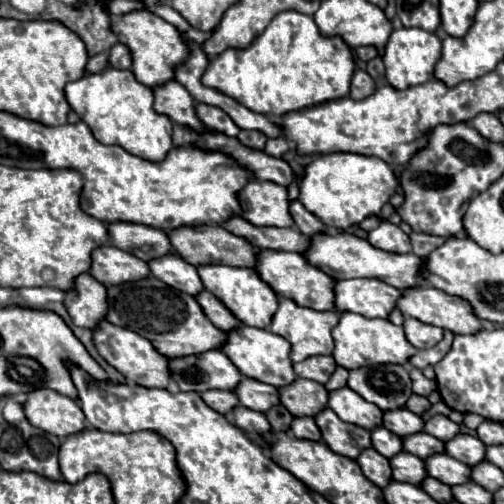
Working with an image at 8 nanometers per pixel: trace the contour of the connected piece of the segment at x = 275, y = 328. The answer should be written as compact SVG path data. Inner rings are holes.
M279 298L279 308L271 320L269 330L283 336L289 344L291 344L291 360L293 362L301 362L309 356L329 356L333 352L333 338L331 338L331 330L337 326L339 322L339 314L335 310L313 310L313 308L303 308L297 306L293 300L289 298Z

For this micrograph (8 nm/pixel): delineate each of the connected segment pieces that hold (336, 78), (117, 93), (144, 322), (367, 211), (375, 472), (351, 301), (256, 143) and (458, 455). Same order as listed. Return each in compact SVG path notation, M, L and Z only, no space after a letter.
M287 10L277 14L265 32L247 48L227 48L217 54L209 62L201 82L235 98L253 112L279 118L285 112L347 96L353 70L355 62L351 50L341 38L321 36L311 16Z
M109 66L99 74L85 74L65 86L65 98L101 144L117 144L151 162L159 162L173 148L173 122L165 114L157 114L153 110L153 90L137 82L131 70L117 70Z
M149 276L135 282L125 282L117 286L107 286L107 322L133 330L139 336L147 338L157 352L167 358L201 354L211 348L219 348L225 342L225 334L217 330L205 314L201 314L201 306L189 294L173 290L161 280Z
M333 152L315 158L305 166L299 182L299 202L315 214L327 228L347 230L371 214L379 214L381 206L395 194L397 178L387 162L373 156Z
M365 448L359 456L357 456L357 464L361 466L363 474L379 488L387 486L387 482L391 480L391 466L389 460L385 456L381 456L377 450L373 448Z
M377 278L335 280L335 308L355 312L365 318L387 318L401 292Z
M241 130L237 134L239 142L249 146L249 148L255 148L255 150L263 150L265 148L265 142L267 142L267 136L259 130Z
M457 434L445 442L445 454L467 466L475 466L485 460L485 444L477 436Z

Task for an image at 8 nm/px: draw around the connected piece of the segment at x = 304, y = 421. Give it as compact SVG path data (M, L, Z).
M295 416L291 422L291 434L301 440L321 440L321 432L317 430L317 424L309 416Z

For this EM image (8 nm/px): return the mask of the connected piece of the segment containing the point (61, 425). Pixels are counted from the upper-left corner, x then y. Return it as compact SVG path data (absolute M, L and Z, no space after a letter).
M51 388L29 392L23 410L33 426L55 436L69 436L87 428L85 414L81 412L79 404Z

